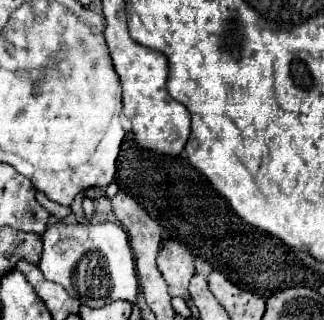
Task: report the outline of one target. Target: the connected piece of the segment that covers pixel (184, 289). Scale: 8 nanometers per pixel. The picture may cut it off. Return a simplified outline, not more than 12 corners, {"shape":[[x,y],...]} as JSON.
{"shape":[[170,240],[156,258],[170,296],[190,298],[194,256]]}

